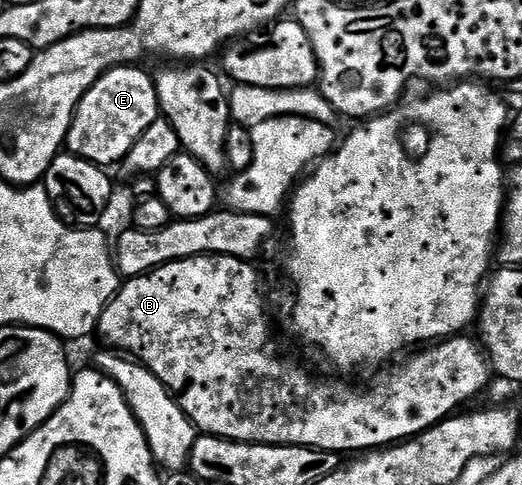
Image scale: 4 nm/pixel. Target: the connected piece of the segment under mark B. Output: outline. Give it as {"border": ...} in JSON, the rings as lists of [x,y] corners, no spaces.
{"border":[[[195,256],[194,258],[186,258],[185,260],[179,260],[178,262],[170,262],[169,264],[163,264],[158,266],[152,272],[147,272],[141,276],[133,276],[131,278],[125,279],[120,285],[120,291],[117,292],[116,297],[109,302],[107,306],[102,310],[100,315],[100,322],[98,325],[98,336],[101,336],[105,340],[107,347],[109,349],[115,350],[120,354],[127,354],[131,359],[135,360],[136,363],[142,365],[146,370],[150,370],[150,374],[154,374],[154,378],[158,378],[158,382],[162,382],[162,386],[166,386],[168,391],[176,397],[178,406],[186,414],[186,418],[190,418],[190,422],[194,425],[197,430],[199,430],[205,436],[219,436],[222,440],[237,440],[238,442],[246,442],[247,444],[296,444],[300,448],[317,448],[323,452],[339,452],[341,454],[347,454],[347,452],[356,452],[352,454],[363,454],[369,450],[379,450],[381,448],[387,448],[393,444],[399,444],[406,440],[411,440],[413,436],[421,436],[428,428],[433,428],[436,424],[441,424],[444,420],[447,420],[449,416],[459,413],[461,409],[465,406],[463,404],[468,404],[476,395],[487,393],[488,385],[492,383],[494,379],[494,373],[492,370],[491,363],[481,345],[477,343],[475,339],[471,340],[471,335],[461,334],[459,336],[450,336],[446,340],[442,340],[433,343],[431,346],[421,347],[419,350],[413,351],[411,355],[407,357],[408,361],[405,362],[401,368],[396,368],[392,373],[384,372],[376,381],[373,382],[369,388],[355,388],[352,384],[343,384],[340,380],[315,380],[310,373],[304,368],[299,368],[296,364],[291,364],[288,360],[279,360],[276,357],[276,344],[272,341],[272,324],[268,321],[268,312],[264,309],[264,296],[260,293],[260,276],[256,273],[255,263],[249,262],[247,260],[239,260],[233,256]]]}

